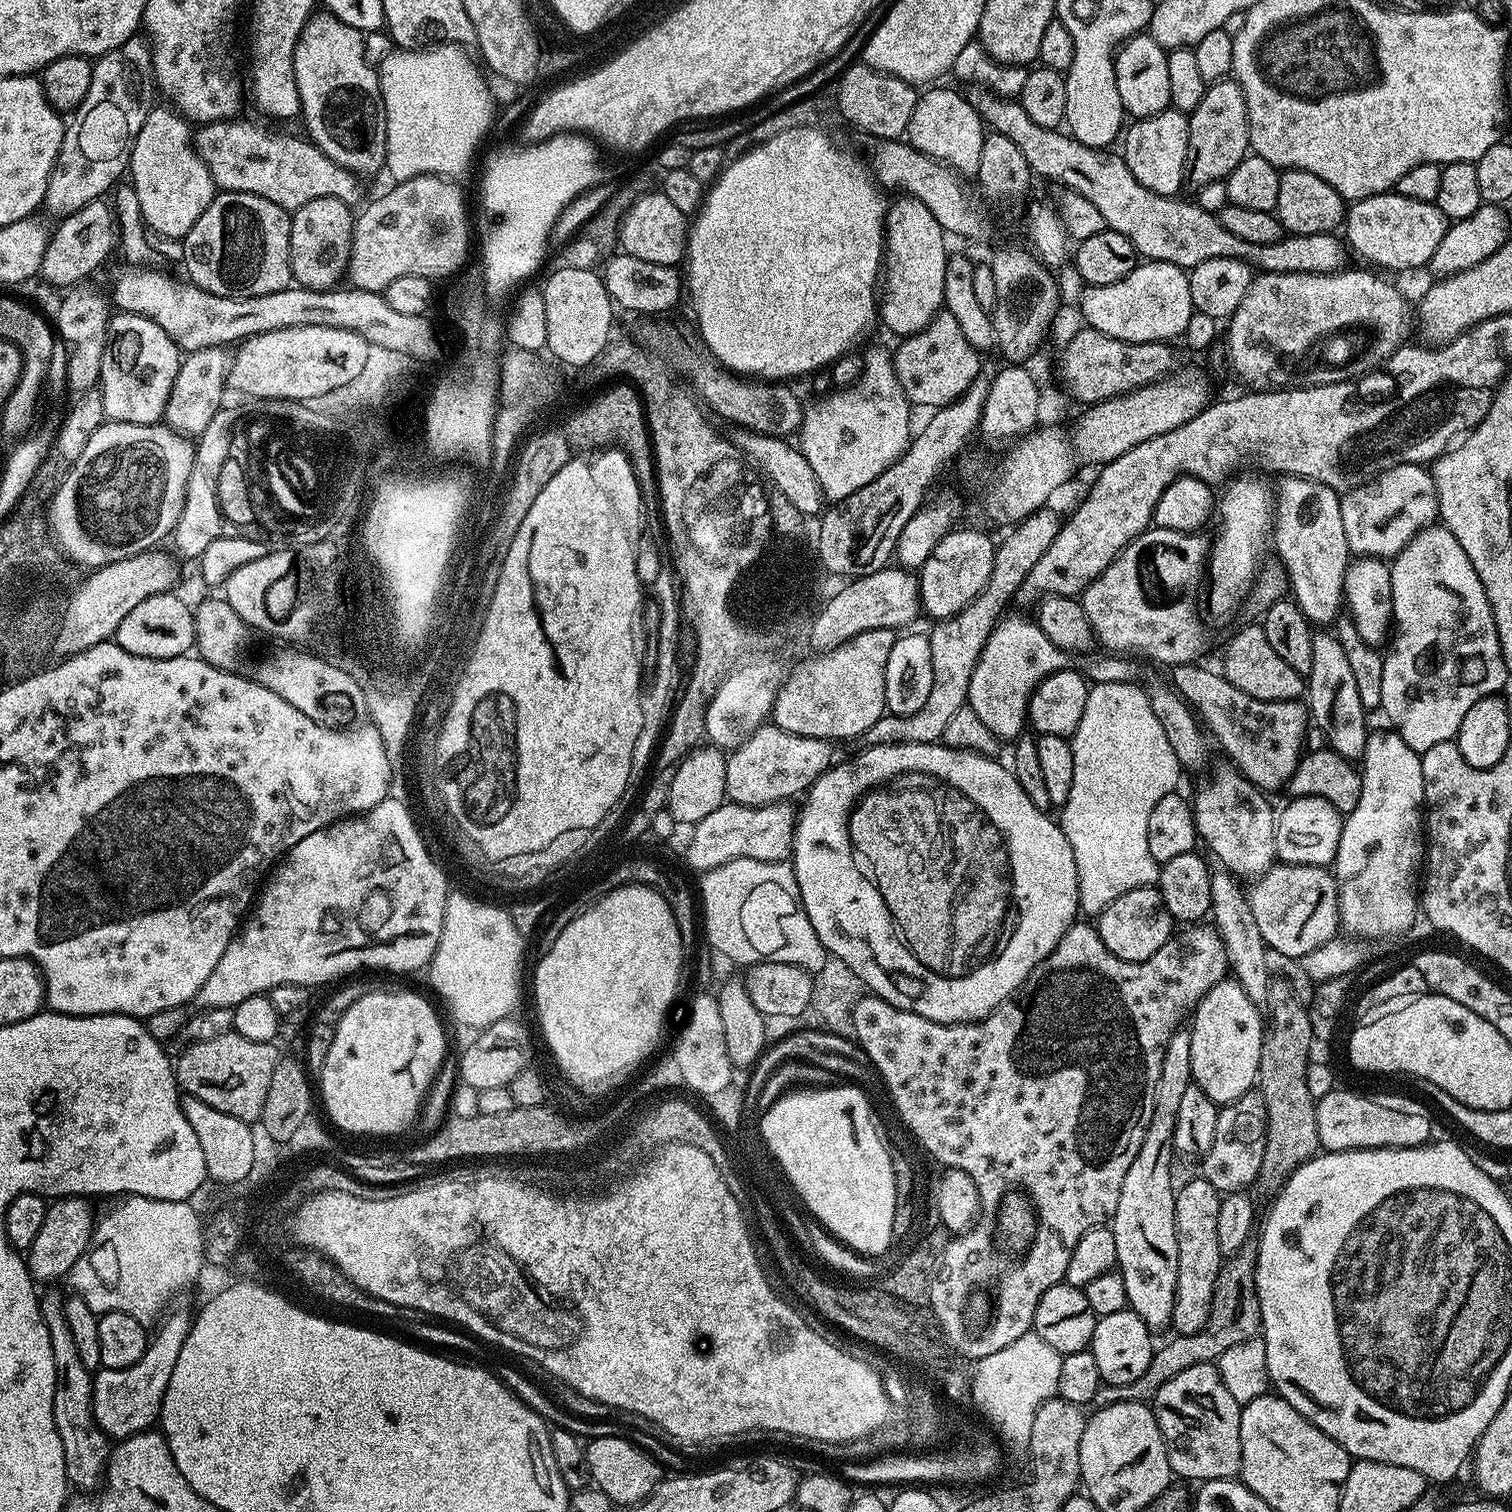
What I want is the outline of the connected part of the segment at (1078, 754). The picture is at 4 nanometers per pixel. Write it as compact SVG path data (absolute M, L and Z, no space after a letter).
M1092 684L1088 689L1086 710L1082 710L1082 718L1070 737L1072 753L1074 754L1074 786L1070 786L1070 798L1062 805L1062 812L1064 812L1062 827L1074 850L1074 862L1078 870L1080 912L1084 914L1089 912L1092 918L1099 917L1100 913L1106 910L1106 906L1110 906L1110 902L1114 902L1114 898L1122 898L1122 894L1135 888L1147 888L1155 885L1160 879L1161 865L1156 864L1154 858L1150 858L1150 846L1146 846L1146 826L1150 823L1150 814L1153 812L1154 806L1158 806L1158 802L1162 802L1162 798L1166 794L1177 791L1178 785L1176 783L1180 780L1180 774L1182 775L1182 767L1170 748L1169 739L1166 738L1161 723L1154 716L1149 693L1143 692L1144 690L1143 687L1135 684Z

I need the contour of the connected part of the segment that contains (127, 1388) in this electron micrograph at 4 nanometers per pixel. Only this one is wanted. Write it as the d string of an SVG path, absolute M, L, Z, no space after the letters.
M176 1308L170 1312L159 1321L155 1329L157 1332L149 1339L148 1348L142 1358L138 1358L138 1362L125 1368L101 1367L95 1373L92 1382L92 1408L100 1428L113 1441L119 1442L127 1436L147 1432L160 1419L166 1386L170 1386L170 1374L174 1374L178 1353L182 1351L182 1342L186 1342L194 1319L193 1313L188 1313L184 1308Z

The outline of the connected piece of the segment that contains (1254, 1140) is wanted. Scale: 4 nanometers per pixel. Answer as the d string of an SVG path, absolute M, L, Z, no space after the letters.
M1253 1090L1232 1104L1223 1105L1216 1113L1216 1129L1214 1130L1212 1146L1202 1160L1204 1163L1203 1179L1208 1180L1210 1186L1214 1186L1222 1194L1244 1192L1248 1190L1248 1187L1251 1189L1262 1170L1262 1158L1266 1154L1267 1134L1268 1107L1264 1101L1263 1092Z

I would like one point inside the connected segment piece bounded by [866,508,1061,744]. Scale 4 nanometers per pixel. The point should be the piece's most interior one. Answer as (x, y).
(955, 644)

